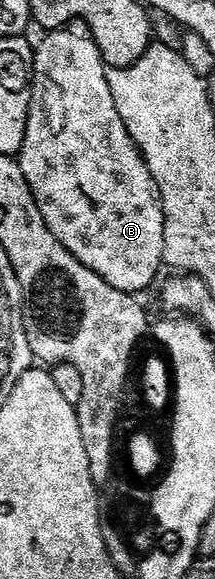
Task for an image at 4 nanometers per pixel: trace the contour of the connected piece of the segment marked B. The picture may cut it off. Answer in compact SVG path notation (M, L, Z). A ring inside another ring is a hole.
M61 27L49 32L37 49L35 46L30 61L28 121L18 154L20 176L44 228L72 258L97 273L110 287L140 295L143 289L153 288L162 269L162 221L157 191L140 152L112 105L99 49L83 32L68 31Z

